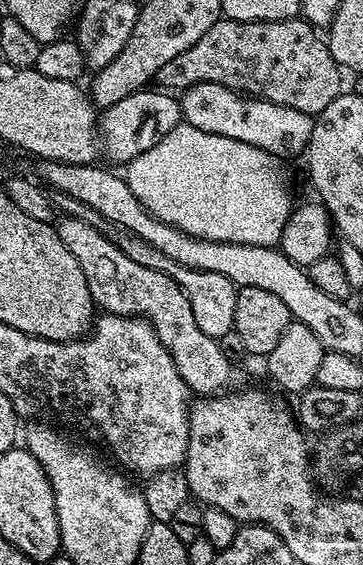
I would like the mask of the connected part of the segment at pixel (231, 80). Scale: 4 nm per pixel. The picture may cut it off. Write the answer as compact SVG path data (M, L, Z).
M220 17L217 24L213 24L213 28L209 28L209 32L205 32L205 36L201 36L201 40L197 40L197 44L193 44L193 48L185 48L185 52L181 52L181 56L173 56L173 60L169 60L169 64L165 64L161 68L161 72L157 72L155 82L158 83L164 91L182 92L190 88L193 84L221 84L230 90L237 90L244 96L252 98L264 98L267 102L272 102L278 106L285 108L297 108L297 112L305 112L312 116L319 114L325 108L329 108L329 104L333 104L335 97L344 89L341 67L335 63L333 56L329 52L326 41L317 35L316 27L302 17L290 18L289 20L273 20L272 22L238 22L232 18Z

